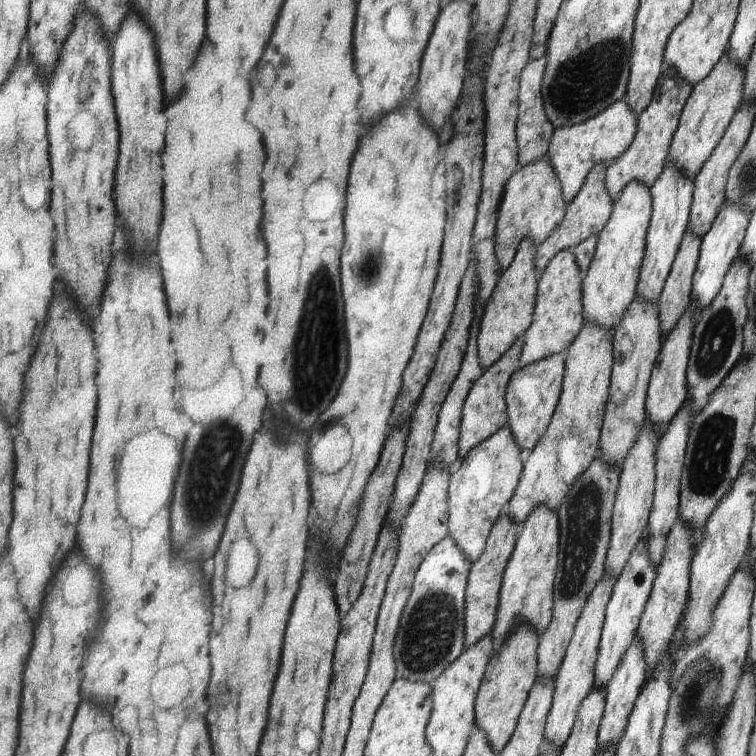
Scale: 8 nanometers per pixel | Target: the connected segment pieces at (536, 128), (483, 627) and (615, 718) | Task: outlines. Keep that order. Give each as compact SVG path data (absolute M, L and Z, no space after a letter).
M545 55L541 58L528 61L521 69L518 94L517 94L517 116L515 124L515 140L517 147L517 166L525 166L546 156L549 140L554 128L547 120L541 104L541 80L544 73L544 66L547 64Z
M502 513L492 526L488 534L487 544L484 553L481 554L471 566L468 574L467 589L464 592L465 616L464 616L464 648L473 646L480 641L487 632L490 632L493 622L496 622L497 602L499 601L501 578L504 576L504 569L511 557L518 536L516 523L509 520Z
M634 640L629 644L629 648L623 652L617 668L613 671L611 680L607 682L607 686L603 689L604 706L601 716L601 722L597 728L597 751L607 746L617 746L623 729L627 726L627 719L637 694L639 694L640 686L645 680L645 662L643 662L643 648L641 644Z

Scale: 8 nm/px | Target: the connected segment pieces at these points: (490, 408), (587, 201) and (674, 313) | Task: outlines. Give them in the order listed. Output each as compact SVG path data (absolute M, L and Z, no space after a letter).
M523 336L517 338L511 346L509 346L507 352L503 356L499 357L487 370L484 370L477 380L475 380L463 400L463 406L461 408L461 438L459 438L459 461L465 458L465 454L469 450L474 449L486 438L496 433L503 424L506 424L505 420L508 420L508 414L505 414L505 402L503 402L503 392L505 392L505 386L508 386L507 380L509 376L512 376L513 370L519 368L520 353L523 349L524 342Z
M599 162L599 164L593 166L587 173L577 194L571 199L571 202L566 204L566 211L559 226L556 226L546 239L535 247L533 266L535 266L537 273L540 273L547 266L547 263L556 252L575 248L579 242L583 242L583 240L587 240L591 236L597 236L603 230L612 206L612 202L609 200L607 192L605 192L605 169L606 163Z
M685 229L675 253L669 274L665 279L659 298L656 300L657 320L661 344L667 334L679 322L689 303L691 276L695 270L701 238Z

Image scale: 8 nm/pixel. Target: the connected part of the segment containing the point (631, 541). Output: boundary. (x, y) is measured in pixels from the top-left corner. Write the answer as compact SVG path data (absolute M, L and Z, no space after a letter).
M645 417L645 424L643 424L637 440L629 448L620 468L613 510L611 510L609 542L605 558L603 558L602 576L615 576L617 578L623 570L625 562L627 562L627 557L633 552L637 540L643 538L653 496L655 446L659 438L660 436L653 432L649 420Z

